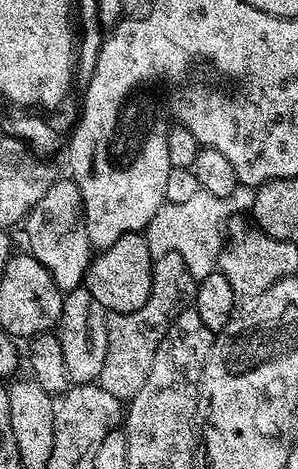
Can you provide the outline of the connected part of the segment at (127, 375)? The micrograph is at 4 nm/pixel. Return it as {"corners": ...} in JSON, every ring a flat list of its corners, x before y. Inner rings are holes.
{"corners":[[170,252,153,263,153,283,151,296,139,312,109,314,107,317,107,360,103,360,103,372,99,385,107,388,119,399,128,400,143,388,143,380,151,372,151,363,155,360,155,348,163,340,167,328,177,319,177,314,190,309,199,294,199,282,193,278,191,268,183,256],[121,350,137,350,137,370,129,370,129,362,121,358]]}

